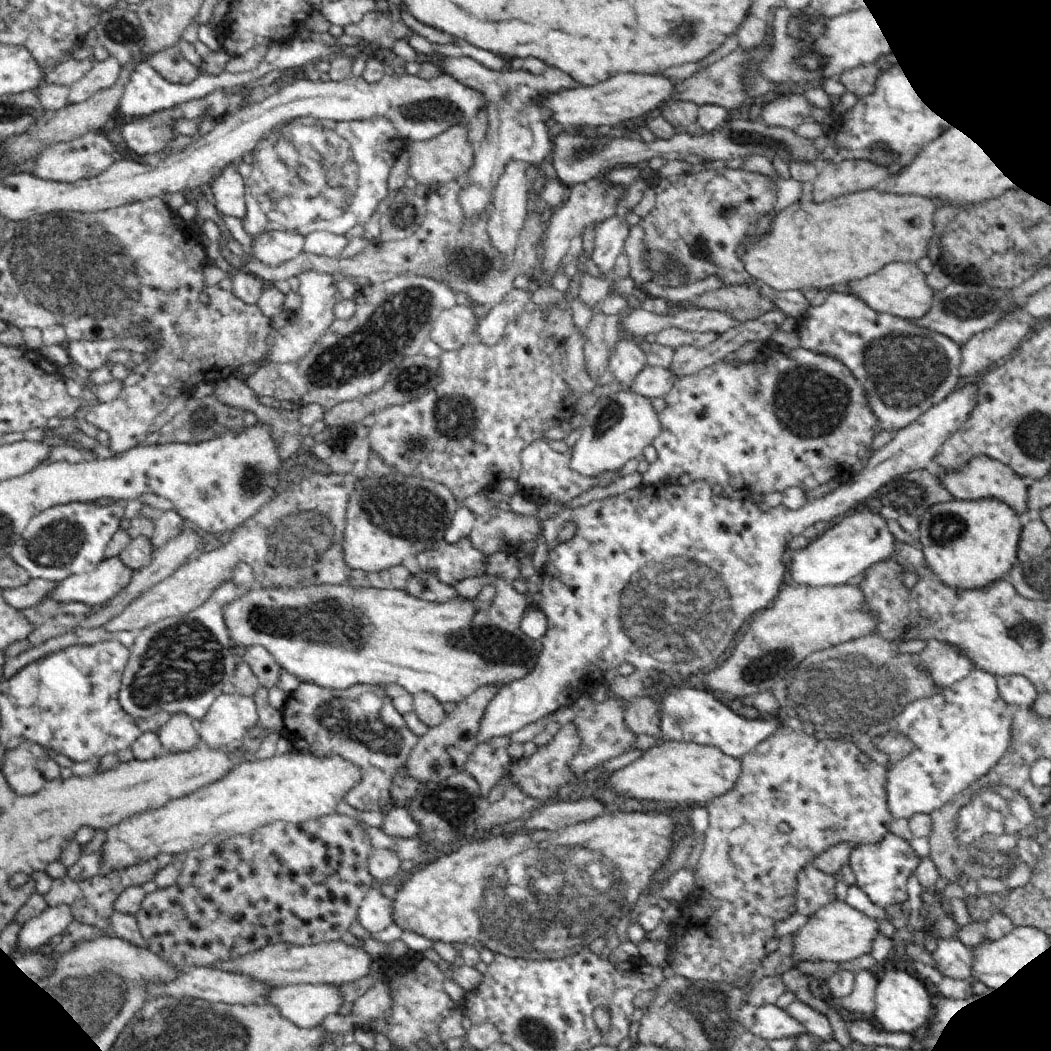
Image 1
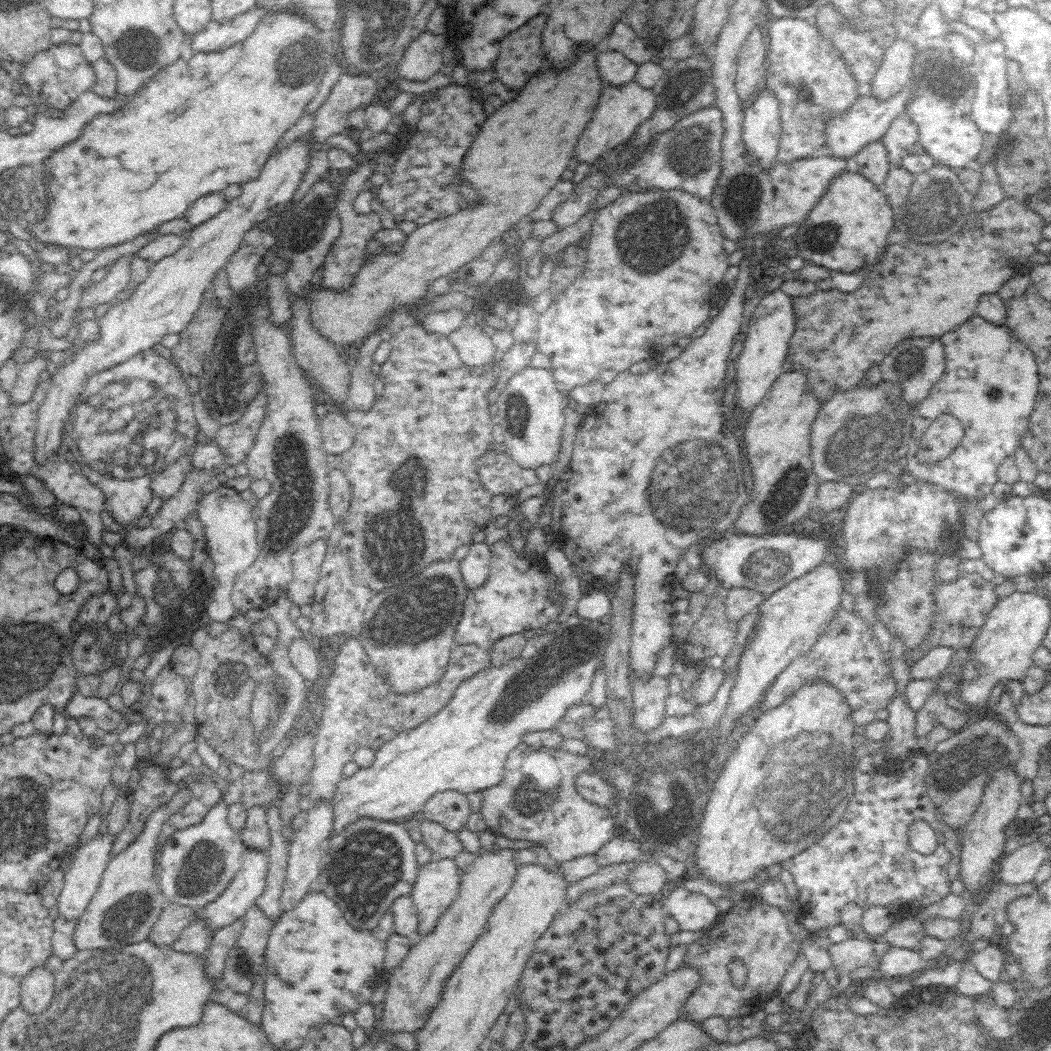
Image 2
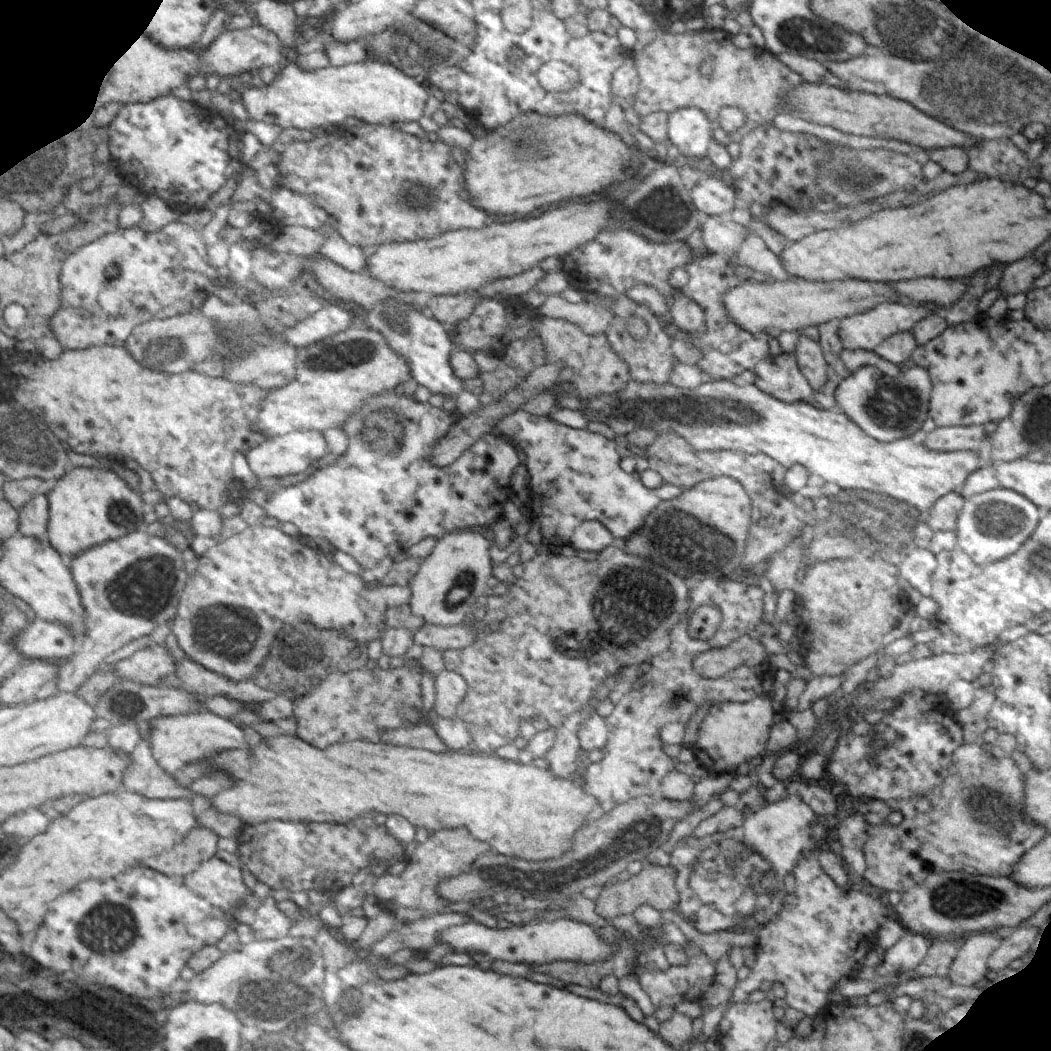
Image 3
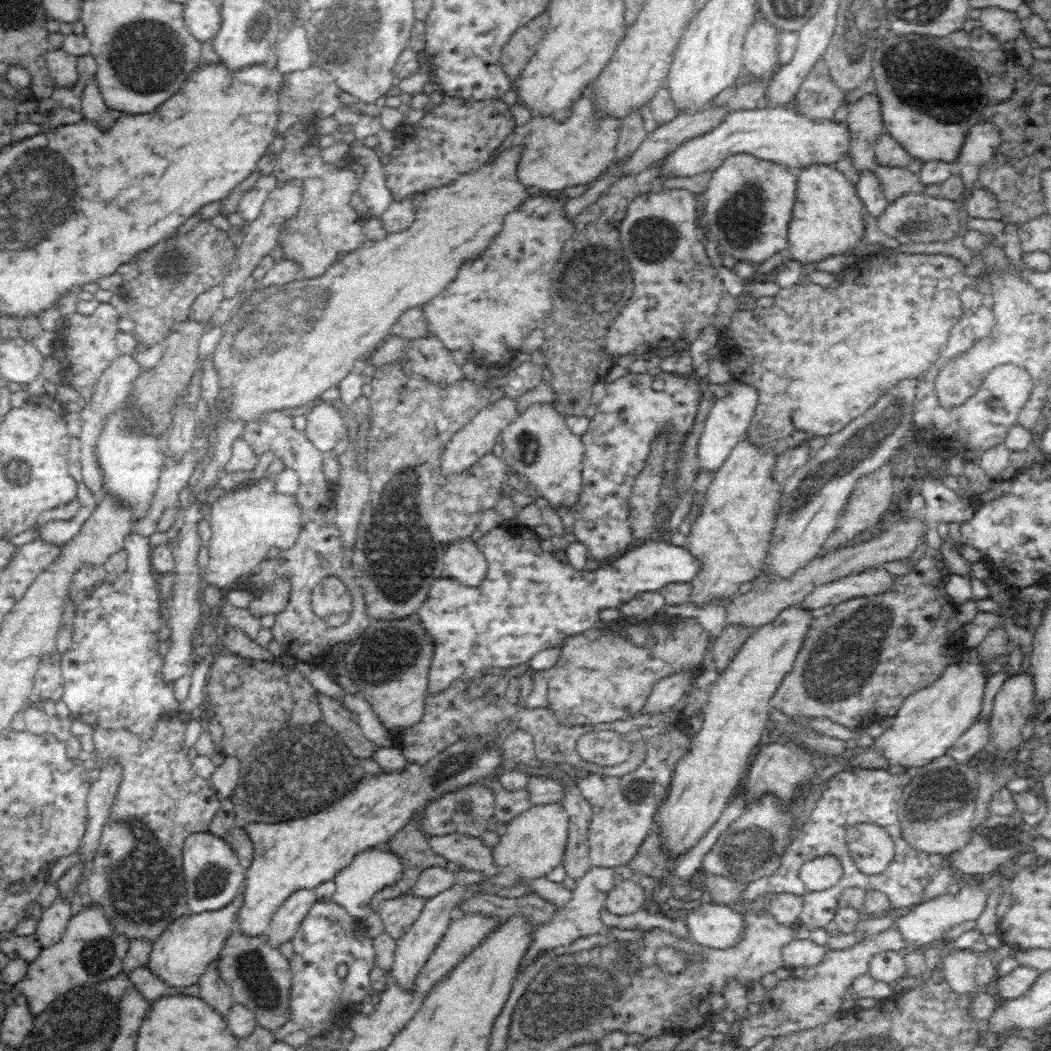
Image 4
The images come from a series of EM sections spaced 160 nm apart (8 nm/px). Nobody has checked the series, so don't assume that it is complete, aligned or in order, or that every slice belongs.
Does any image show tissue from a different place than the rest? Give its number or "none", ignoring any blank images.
none

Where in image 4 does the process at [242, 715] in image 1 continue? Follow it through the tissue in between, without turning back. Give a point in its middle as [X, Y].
[412, 951]

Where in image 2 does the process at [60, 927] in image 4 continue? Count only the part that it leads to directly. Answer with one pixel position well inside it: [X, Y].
[81, 883]

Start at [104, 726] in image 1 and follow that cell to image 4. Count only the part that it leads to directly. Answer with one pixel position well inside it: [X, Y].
[329, 937]

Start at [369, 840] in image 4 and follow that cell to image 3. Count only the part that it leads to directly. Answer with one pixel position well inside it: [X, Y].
[720, 414]

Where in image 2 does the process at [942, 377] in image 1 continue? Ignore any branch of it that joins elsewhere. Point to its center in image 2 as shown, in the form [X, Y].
[687, 158]

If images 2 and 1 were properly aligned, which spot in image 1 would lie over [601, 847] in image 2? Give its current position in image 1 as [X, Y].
[359, 811]

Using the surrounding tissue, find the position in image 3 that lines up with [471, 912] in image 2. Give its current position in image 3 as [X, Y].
[844, 300]

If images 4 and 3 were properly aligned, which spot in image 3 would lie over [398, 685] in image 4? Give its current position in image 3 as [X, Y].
[729, 509]

